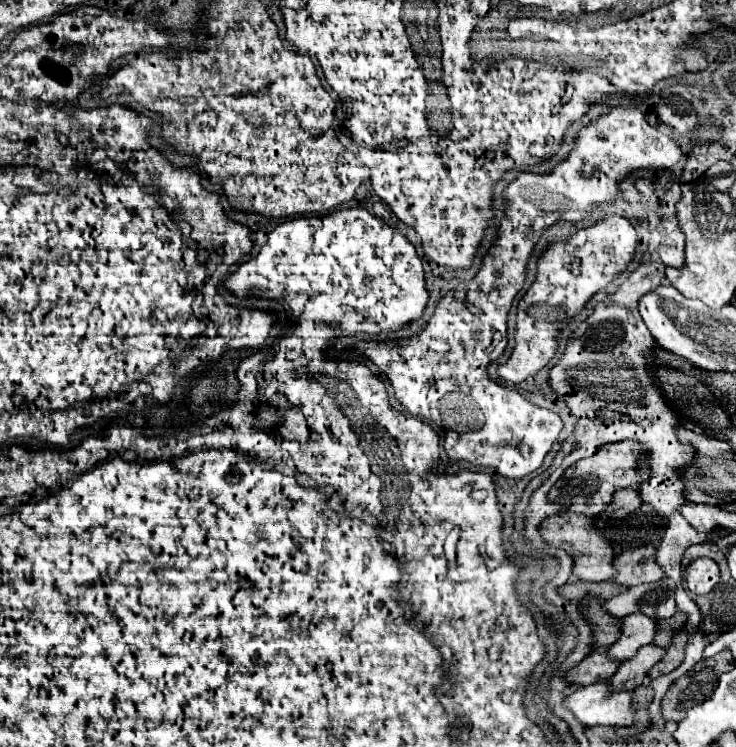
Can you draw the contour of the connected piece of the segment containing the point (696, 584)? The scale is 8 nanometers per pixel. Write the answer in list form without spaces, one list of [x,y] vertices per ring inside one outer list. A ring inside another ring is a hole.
[[[707,558],[695,560],[685,570],[685,582],[693,594],[709,594],[719,582],[719,566]]]

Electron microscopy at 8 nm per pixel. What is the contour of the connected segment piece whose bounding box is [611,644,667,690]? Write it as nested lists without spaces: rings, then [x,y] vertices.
[[[647,646],[647,648],[641,648],[631,660],[625,660],[619,668],[619,672],[611,678],[611,686],[615,690],[635,690],[641,686],[643,678],[649,676],[651,668],[663,660],[663,656],[667,654],[665,648],[659,648],[659,646]]]

